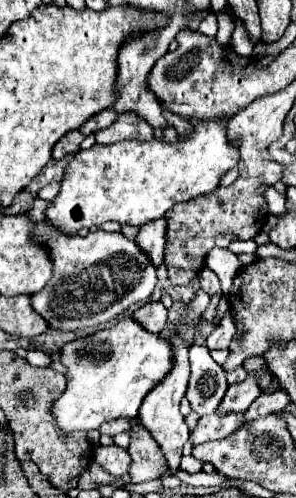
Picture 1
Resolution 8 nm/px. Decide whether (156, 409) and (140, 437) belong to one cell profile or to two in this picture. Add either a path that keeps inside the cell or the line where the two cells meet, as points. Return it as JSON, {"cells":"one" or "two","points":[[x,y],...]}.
{"cells":"two","points":[[140,424],[150,432],[153,441],[160,447],[163,461],[165,461],[167,466],[167,470],[161,477]]}

